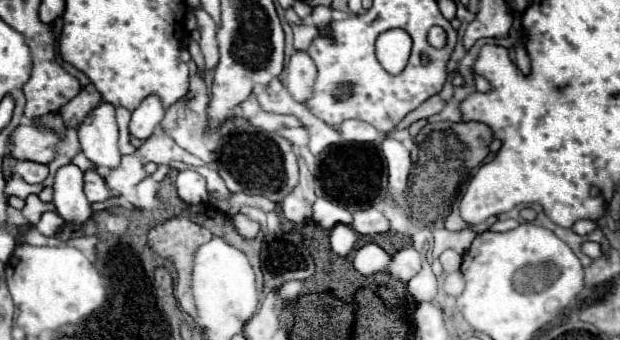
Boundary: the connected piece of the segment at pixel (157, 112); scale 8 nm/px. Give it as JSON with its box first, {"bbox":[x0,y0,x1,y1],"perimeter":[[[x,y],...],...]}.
{"bbox":[130,95,166,141],"perimeter":[[[148,95],[148,97],[140,103],[140,107],[132,111],[130,133],[132,133],[134,137],[142,139],[142,141],[148,139],[148,137],[154,133],[156,125],[162,121],[164,113],[166,113],[166,109],[164,109],[160,97]]]}

